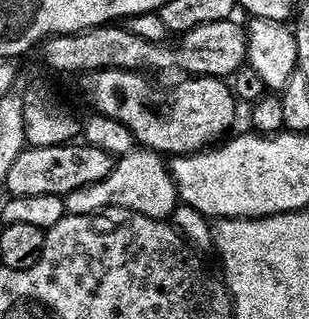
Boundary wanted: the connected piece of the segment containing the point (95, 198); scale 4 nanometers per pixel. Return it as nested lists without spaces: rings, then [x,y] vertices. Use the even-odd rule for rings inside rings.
[[[143,149],[137,152],[139,153],[127,154],[126,152],[114,164],[111,175],[65,198],[66,214],[87,215],[88,213],[100,213],[102,209],[126,209],[135,211],[139,215],[147,215],[156,221],[172,218],[172,213],[176,211],[177,205],[179,206],[179,198],[177,184],[173,181],[173,174],[166,158],[160,153]]]

